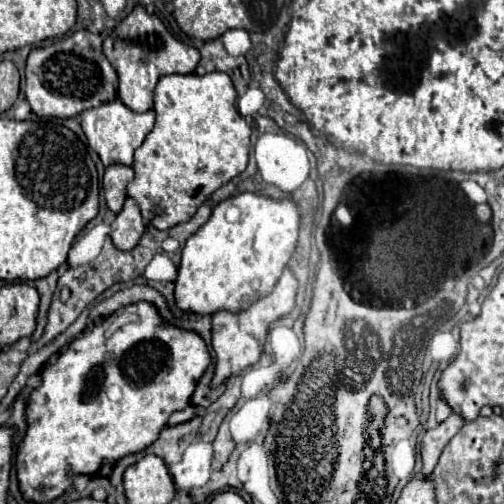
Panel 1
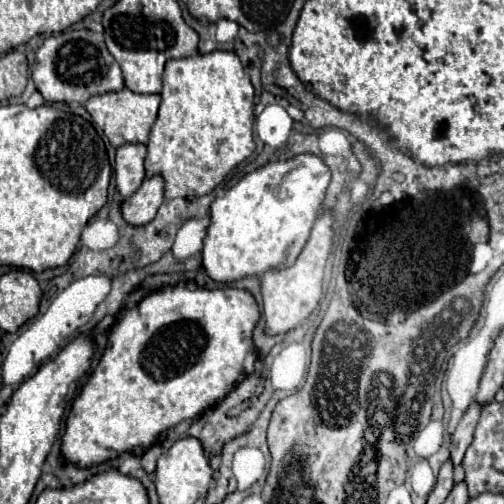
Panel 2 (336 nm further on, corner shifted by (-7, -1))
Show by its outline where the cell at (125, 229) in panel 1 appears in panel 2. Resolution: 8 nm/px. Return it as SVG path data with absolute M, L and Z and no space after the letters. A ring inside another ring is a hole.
M160 174L152 178L144 178L142 186L124 200L122 204L122 216L130 224L148 224L164 202L164 178Z

